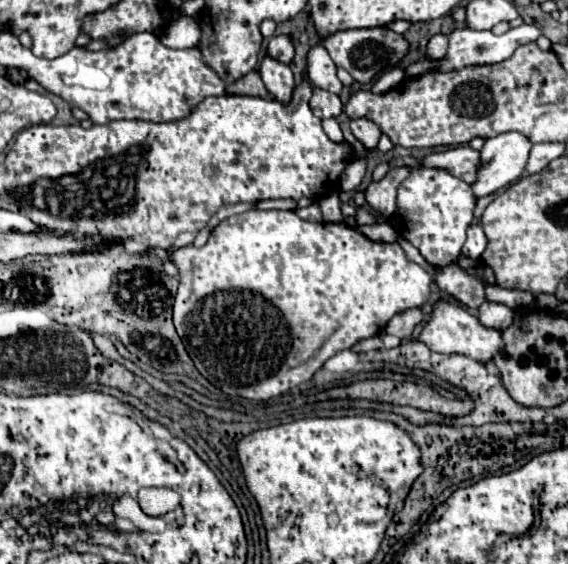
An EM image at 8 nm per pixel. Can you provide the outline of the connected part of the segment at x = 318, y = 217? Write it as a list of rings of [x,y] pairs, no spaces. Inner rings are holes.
[[[314,202],[312,206],[308,206],[308,208],[296,210],[296,214],[298,214],[300,218],[308,220],[308,222],[322,222],[322,212],[320,212],[320,208],[318,208],[318,204],[316,204],[316,202]]]

